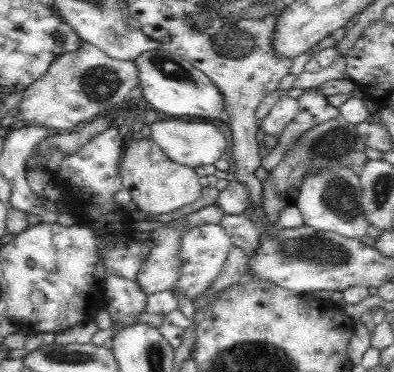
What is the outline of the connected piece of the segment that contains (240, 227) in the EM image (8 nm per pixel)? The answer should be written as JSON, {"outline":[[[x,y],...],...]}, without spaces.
{"outline":[[[225,214],[220,224],[232,240],[233,247],[241,249],[247,256],[254,255],[263,233],[251,219],[243,214]]]}

